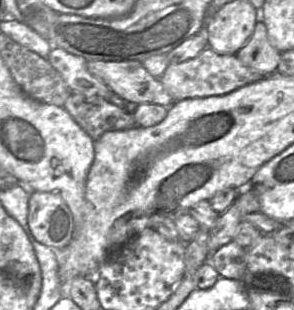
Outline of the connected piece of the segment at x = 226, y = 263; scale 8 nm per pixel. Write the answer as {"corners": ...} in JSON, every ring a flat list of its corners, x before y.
{"corners":[[234,240,213,251,208,259,220,277,240,280,245,271,246,248]]}

